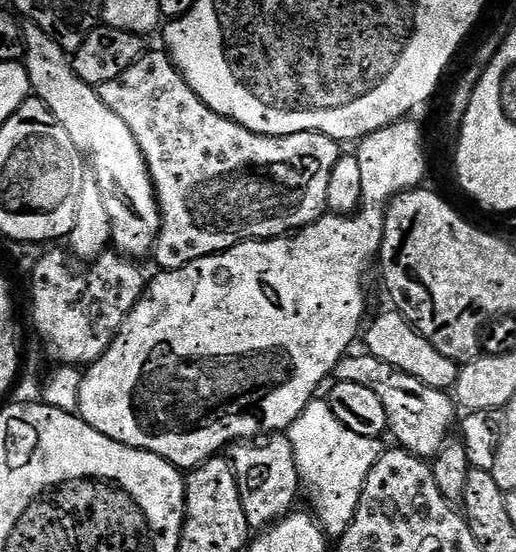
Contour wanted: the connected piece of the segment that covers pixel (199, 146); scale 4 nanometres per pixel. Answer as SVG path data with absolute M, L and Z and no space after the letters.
M162 49L152 52L145 52L137 64L125 68L117 80L109 80L109 84L101 84L97 87L101 100L129 124L129 132L137 140L143 155L147 160L147 167L151 172L151 183L155 185L155 197L159 199L159 206L163 213L163 226L159 230L159 238L155 242L153 259L159 265L160 271L180 270L185 268L193 260L201 260L210 254L221 254L223 251L233 248L242 242L253 242L256 240L266 240L268 238L282 238L292 232L298 232L304 226L310 226L312 222L323 217L327 210L327 197L329 196L329 180L333 176L333 168L339 163L341 157L341 146L338 141L324 134L313 132L301 132L300 134L290 134L289 136L269 136L268 134L258 134L209 108L193 88L185 80L185 76L175 66L171 60L171 55Z

